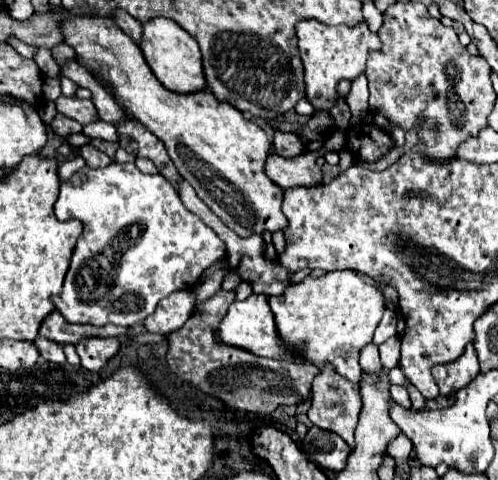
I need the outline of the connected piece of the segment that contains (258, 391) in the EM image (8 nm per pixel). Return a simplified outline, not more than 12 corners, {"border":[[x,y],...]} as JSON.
{"border":[[235,292],[167,336],[169,368],[245,412],[305,402],[319,368],[217,344]]}

